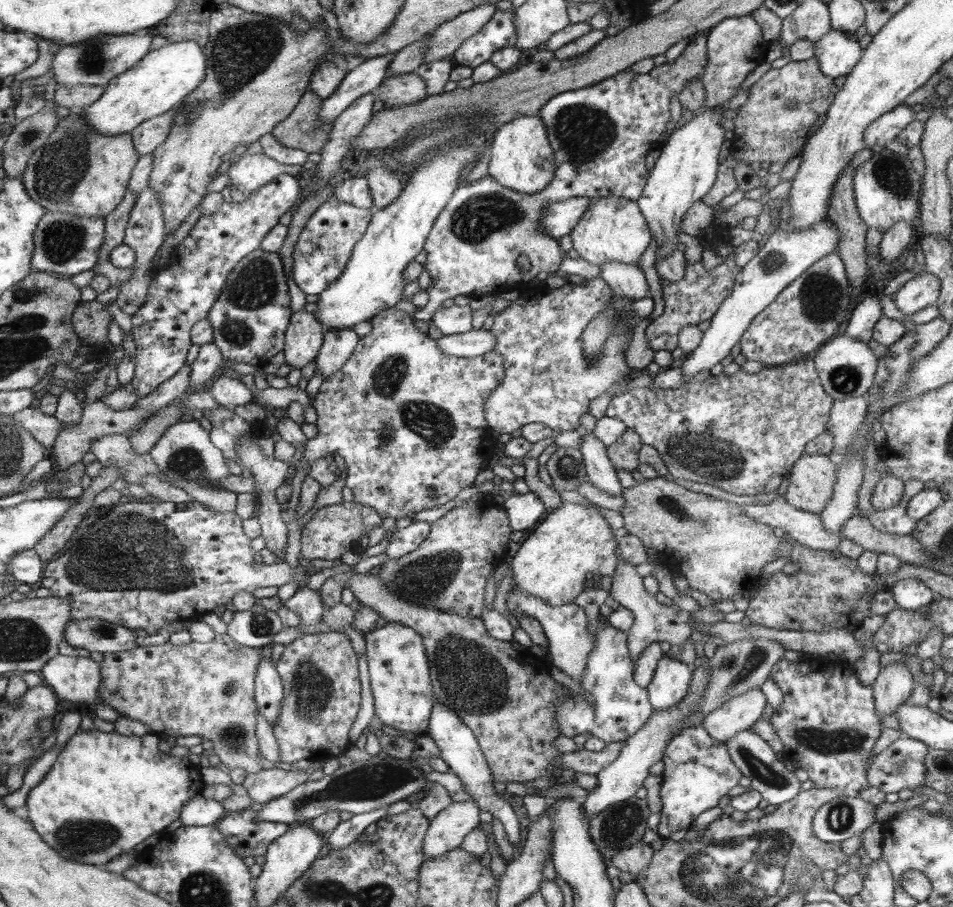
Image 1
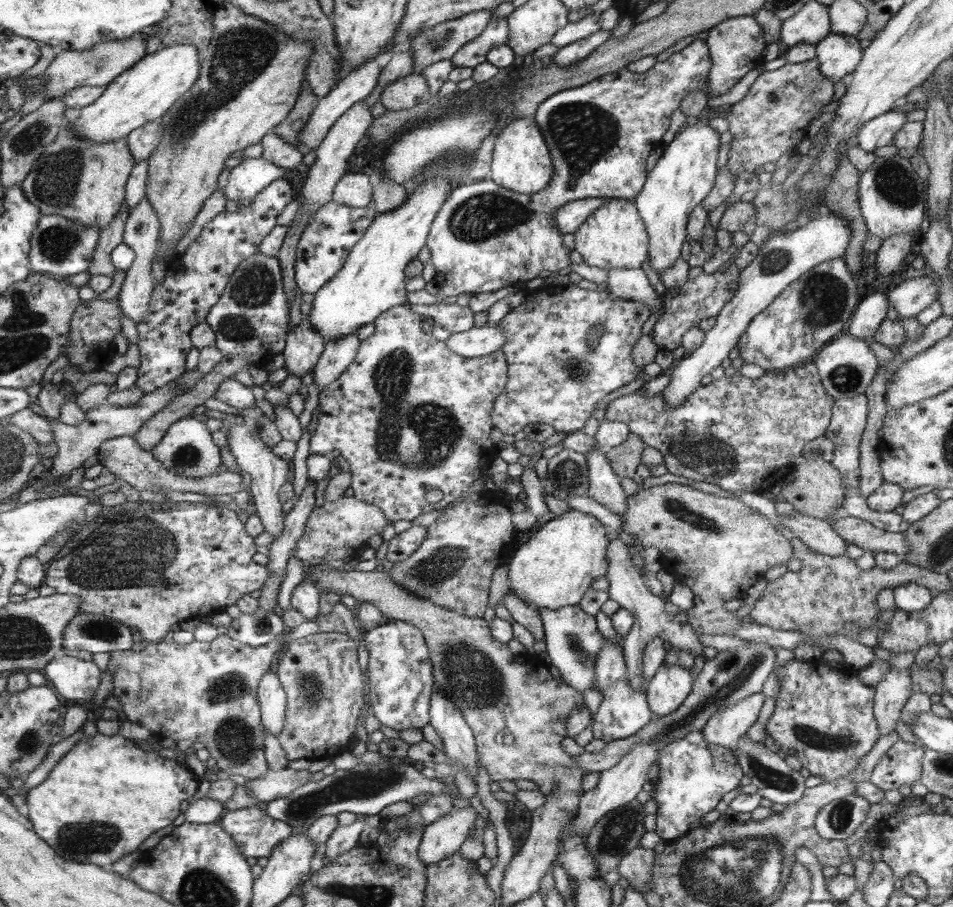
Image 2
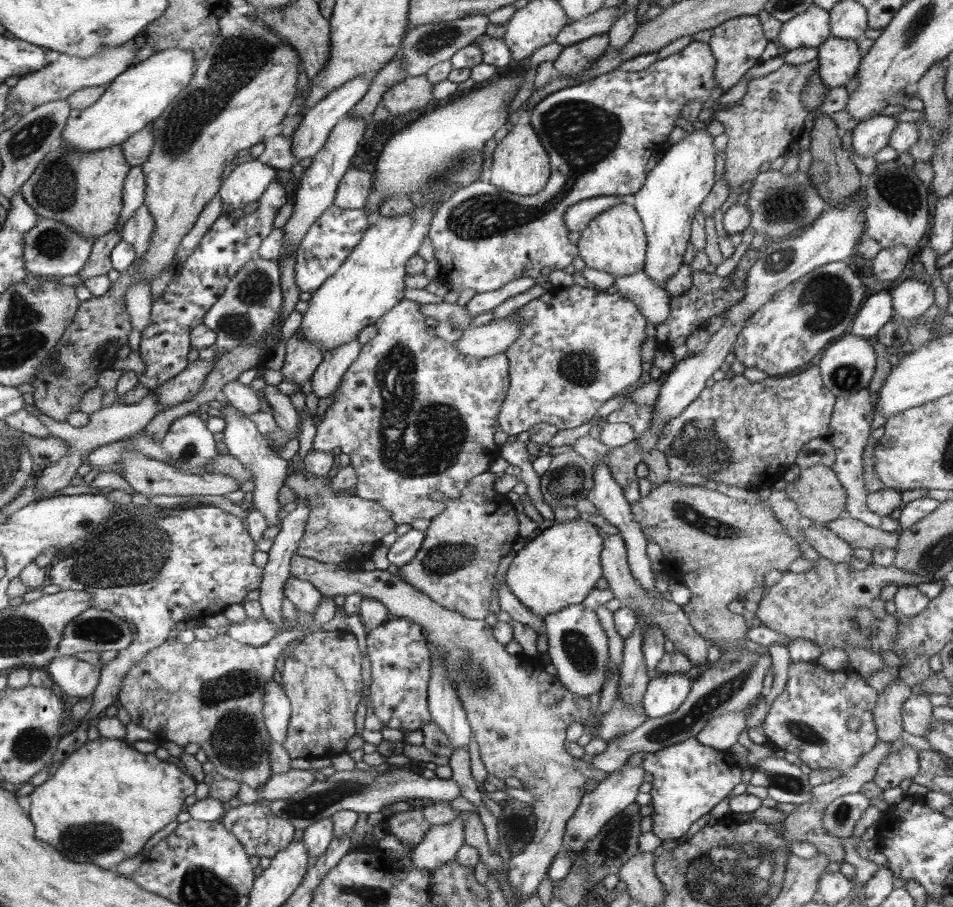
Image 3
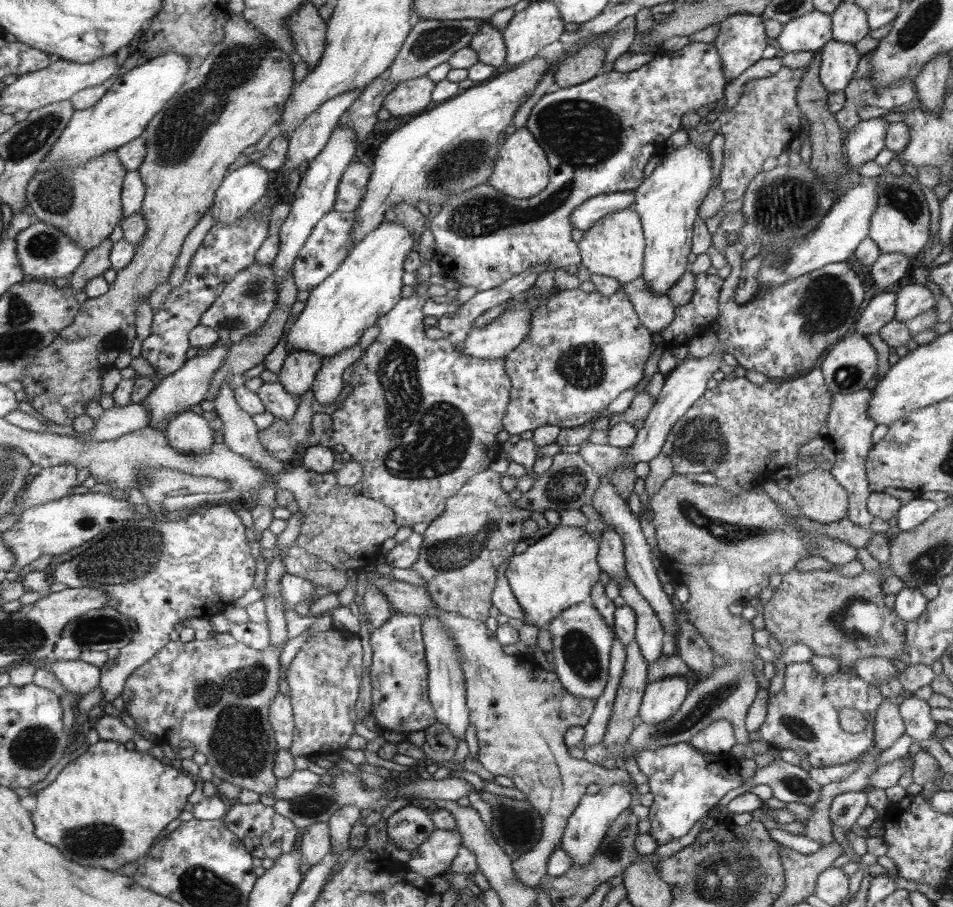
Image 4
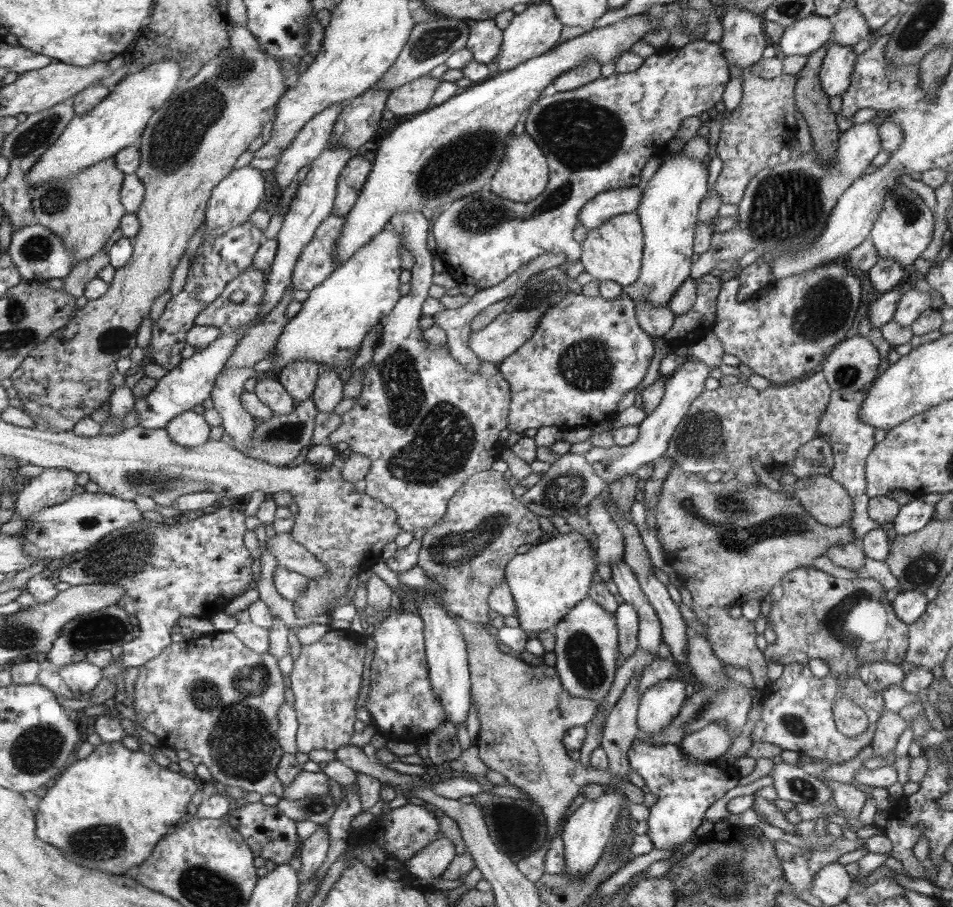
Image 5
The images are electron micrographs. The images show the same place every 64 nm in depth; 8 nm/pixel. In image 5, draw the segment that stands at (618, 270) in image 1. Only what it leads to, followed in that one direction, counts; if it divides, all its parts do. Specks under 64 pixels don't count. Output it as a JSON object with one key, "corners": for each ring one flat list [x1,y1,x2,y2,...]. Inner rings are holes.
{"corners":[[639,300,636,304,636,309,637,321,654,338,664,338,677,317,667,304,664,306,652,306,651,302]]}

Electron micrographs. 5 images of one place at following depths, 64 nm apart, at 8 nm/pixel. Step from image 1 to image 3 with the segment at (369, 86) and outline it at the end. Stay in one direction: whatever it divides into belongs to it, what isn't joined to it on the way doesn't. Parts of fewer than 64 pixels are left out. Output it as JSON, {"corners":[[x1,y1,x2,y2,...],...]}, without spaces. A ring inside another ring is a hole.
{"corners":[[375,74,360,75,360,77,346,82,346,85,340,86,334,92,328,94,326,98,318,102,317,105,313,105,310,108,306,108,304,118,302,118,301,125,297,127,297,132,291,138,292,142,292,155,294,155,298,161,303,158,313,158,320,149,324,147,326,139,332,132,332,129,336,127,336,124,348,114,362,98,368,92,368,88,374,80]]}

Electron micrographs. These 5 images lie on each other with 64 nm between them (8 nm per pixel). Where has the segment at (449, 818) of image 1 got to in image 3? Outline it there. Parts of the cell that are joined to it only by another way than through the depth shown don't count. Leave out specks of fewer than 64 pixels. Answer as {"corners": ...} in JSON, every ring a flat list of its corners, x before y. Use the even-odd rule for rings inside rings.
{"corners":[[457,816,450,823,435,825,414,846,410,858,414,866,427,873,456,858,460,847,465,844,464,821]]}

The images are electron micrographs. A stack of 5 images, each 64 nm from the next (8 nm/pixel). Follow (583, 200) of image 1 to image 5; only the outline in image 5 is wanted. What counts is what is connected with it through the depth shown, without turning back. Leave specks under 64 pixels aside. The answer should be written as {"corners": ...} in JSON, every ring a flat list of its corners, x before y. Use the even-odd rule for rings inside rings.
{"corners":[[640,184,597,194,581,211,580,223,590,230,602,226,621,213,635,213,643,197,644,191]]}

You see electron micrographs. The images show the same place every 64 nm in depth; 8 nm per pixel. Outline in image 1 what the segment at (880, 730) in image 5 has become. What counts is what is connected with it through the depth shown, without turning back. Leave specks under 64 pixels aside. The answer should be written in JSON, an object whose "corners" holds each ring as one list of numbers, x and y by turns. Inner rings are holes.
{"corners":[[891,663,881,669,874,682,874,699,877,714,892,716,909,701,915,682,912,673,903,663]]}

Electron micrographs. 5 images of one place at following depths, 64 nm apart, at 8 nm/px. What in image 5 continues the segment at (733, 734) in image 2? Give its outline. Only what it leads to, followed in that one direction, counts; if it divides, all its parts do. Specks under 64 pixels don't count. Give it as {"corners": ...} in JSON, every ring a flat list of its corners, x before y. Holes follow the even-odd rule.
{"corners":[[710,723,708,726,688,734,677,746,689,755,691,762,706,762,718,759,728,752,735,736,721,724]]}

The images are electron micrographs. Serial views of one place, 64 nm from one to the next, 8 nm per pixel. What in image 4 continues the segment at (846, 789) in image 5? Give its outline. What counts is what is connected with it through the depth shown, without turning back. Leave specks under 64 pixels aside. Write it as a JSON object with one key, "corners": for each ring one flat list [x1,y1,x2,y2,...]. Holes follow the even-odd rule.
{"corners":[[864,791,840,794,837,801,829,806,830,823,836,828,840,828,846,835,868,805,867,795]]}

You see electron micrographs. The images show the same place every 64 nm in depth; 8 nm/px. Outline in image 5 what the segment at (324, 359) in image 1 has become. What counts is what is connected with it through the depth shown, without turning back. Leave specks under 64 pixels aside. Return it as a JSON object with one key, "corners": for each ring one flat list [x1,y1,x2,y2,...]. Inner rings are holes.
{"corners":[[325,368,317,381,316,392,311,394,314,404,319,412,333,412,334,408,342,402,344,382,339,377,340,372,333,368]]}

